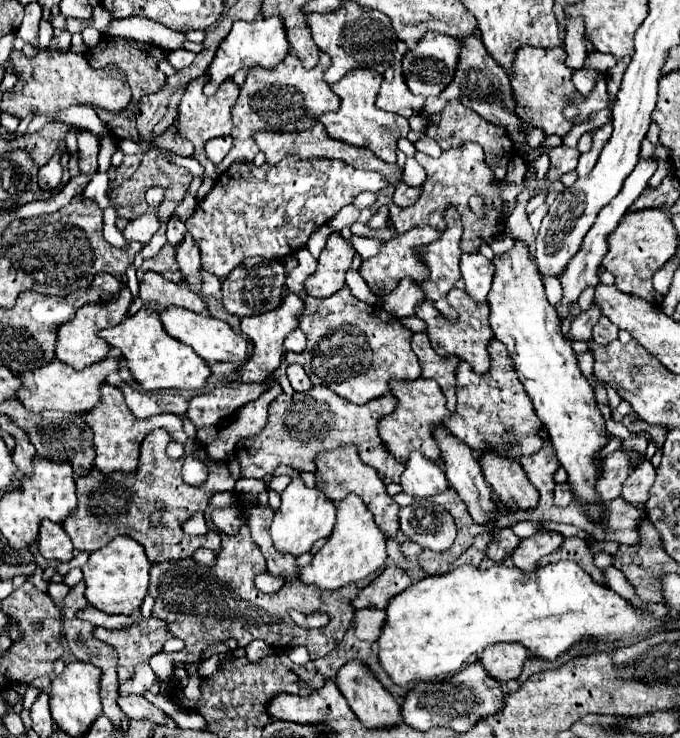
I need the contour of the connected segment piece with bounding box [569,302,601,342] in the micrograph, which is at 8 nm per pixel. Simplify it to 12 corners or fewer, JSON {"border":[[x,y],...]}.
{"border":[[593,302],[573,320],[569,338],[589,342],[591,330],[601,318]]}

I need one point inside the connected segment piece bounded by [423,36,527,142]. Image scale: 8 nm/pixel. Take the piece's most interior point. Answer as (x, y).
(479, 84)

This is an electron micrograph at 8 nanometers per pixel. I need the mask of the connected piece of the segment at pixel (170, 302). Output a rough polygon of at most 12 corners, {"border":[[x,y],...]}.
{"border":[[157,272],[141,278],[135,314],[151,300],[161,312],[169,306],[209,312],[197,292],[165,280]]}

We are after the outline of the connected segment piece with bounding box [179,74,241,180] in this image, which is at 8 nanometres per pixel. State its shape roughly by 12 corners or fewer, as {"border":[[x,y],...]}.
{"border":[[207,74],[189,82],[179,104],[179,132],[193,158],[215,180],[203,144],[231,134],[231,108],[241,86],[223,82],[207,98]]}

